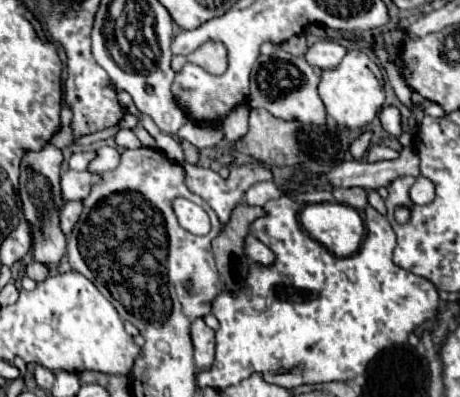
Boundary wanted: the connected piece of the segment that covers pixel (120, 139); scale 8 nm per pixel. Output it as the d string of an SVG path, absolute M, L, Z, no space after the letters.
M124 128L116 134L116 144L120 148L140 148L142 146L142 142L134 136L134 132L132 130L124 130Z

